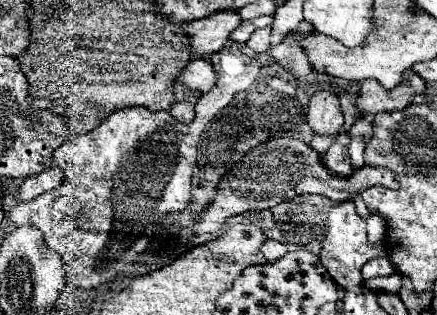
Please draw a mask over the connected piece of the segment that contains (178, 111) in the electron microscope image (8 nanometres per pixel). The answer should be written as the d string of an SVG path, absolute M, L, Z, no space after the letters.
M176 102L172 108L170 108L170 114L178 120L178 122L182 122L182 124L188 124L188 122L192 122L192 118L194 118L194 106L190 104L190 102Z

